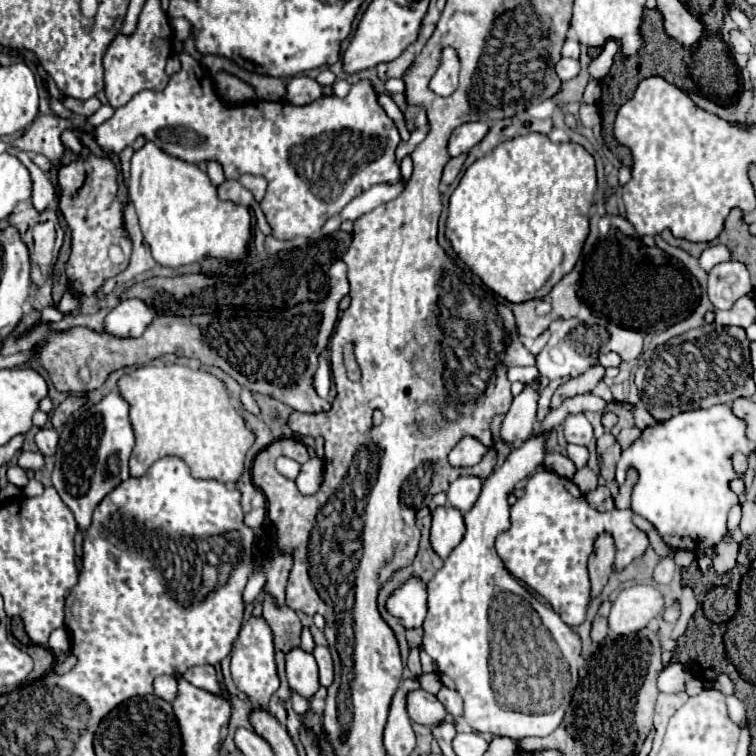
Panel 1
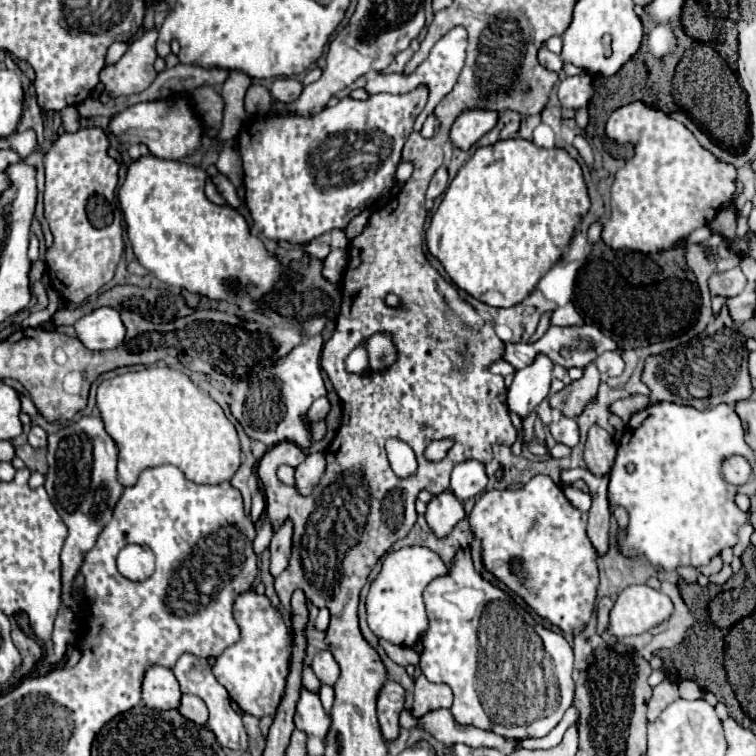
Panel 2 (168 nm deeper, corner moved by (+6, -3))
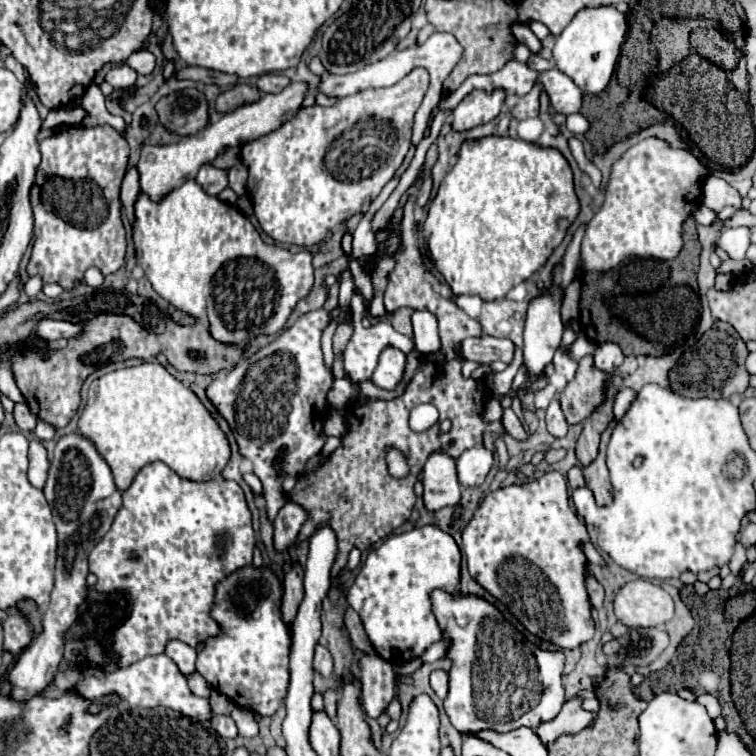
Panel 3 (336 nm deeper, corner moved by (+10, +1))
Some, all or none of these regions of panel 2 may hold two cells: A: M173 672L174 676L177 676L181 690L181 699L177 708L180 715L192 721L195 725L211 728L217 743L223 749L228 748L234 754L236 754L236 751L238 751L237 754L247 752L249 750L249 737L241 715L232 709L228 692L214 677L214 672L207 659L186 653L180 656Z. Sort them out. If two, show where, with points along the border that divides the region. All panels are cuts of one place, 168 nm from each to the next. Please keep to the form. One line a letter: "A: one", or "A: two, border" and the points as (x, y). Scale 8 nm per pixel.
A: two, border (181, 694), (193, 694), (203, 702), (208, 711), (207, 725)

